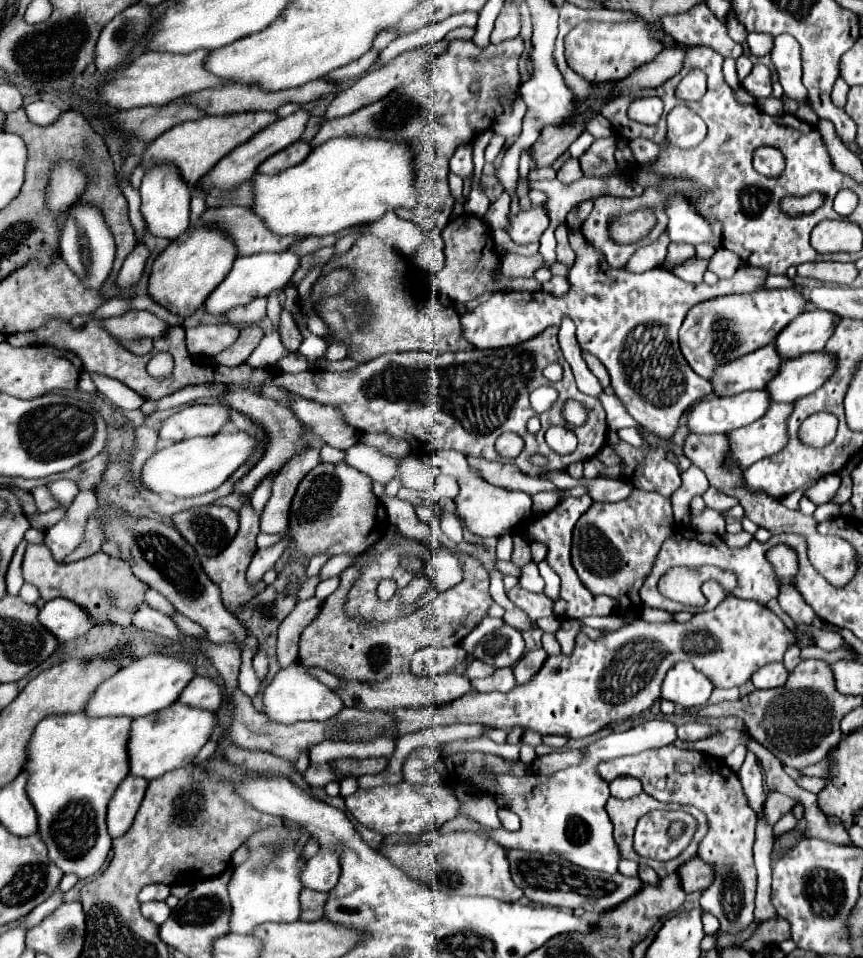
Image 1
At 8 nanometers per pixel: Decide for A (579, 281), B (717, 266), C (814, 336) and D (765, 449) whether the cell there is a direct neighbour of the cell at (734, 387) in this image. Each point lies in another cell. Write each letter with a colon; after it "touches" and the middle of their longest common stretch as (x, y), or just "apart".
A: touches (710, 385)
B: apart
C: touches (777, 352)
D: apart

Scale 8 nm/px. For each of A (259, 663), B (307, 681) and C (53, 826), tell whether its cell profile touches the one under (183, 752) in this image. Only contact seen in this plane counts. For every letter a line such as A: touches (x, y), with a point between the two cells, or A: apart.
A: apart
B: apart
C: touches (126, 747)

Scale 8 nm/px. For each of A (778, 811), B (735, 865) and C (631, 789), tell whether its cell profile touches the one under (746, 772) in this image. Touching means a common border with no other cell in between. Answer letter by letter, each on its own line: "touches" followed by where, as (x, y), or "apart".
A: touches (764, 803)
B: touches (744, 793)
C: apart

